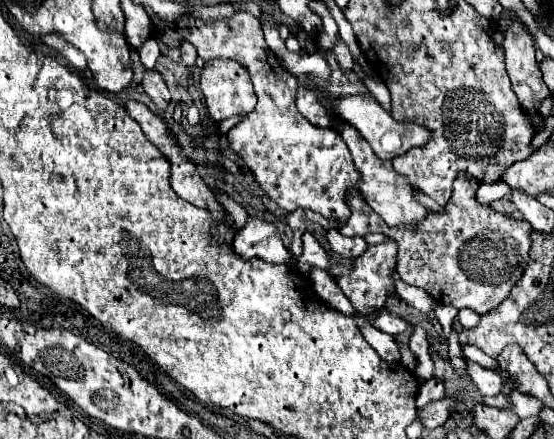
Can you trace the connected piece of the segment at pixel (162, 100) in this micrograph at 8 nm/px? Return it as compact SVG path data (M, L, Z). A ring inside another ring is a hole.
M145 69L145 75L143 75L143 83L141 85L143 85L145 93L153 99L157 111L165 111L167 105L169 105L171 95L169 95L169 89L167 89L165 79L161 77L161 73L157 73L153 69Z

